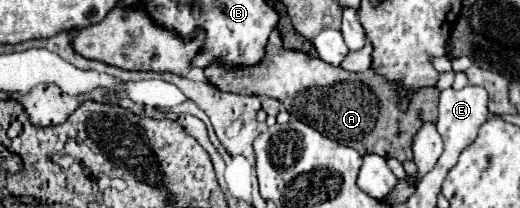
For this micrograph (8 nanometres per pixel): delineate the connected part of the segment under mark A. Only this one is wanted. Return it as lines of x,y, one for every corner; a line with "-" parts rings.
275,30
267,42
267,60
255,68
227,72
221,64
205,68
207,80
225,92
271,96
303,124
319,130
323,136
355,148
361,156
379,154
393,156
399,162
413,160
413,140
425,122
437,124
439,90
423,88
409,100
401,102
395,96
395,84
383,80
371,68
363,74
351,74
339,66
331,66
321,58
311,58
305,52
283,48
281,36

